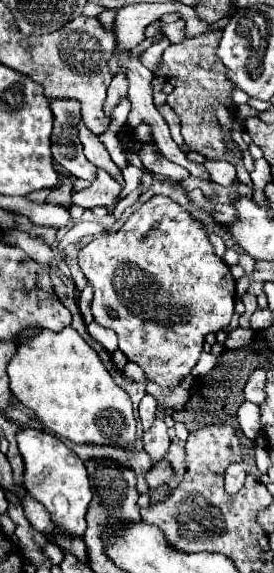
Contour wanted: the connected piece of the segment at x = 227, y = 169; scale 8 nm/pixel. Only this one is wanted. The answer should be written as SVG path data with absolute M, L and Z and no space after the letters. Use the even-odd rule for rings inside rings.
M207 160L207 162L203 162L203 166L207 168L207 174L209 174L211 182L217 182L221 186L231 186L233 184L233 180L235 180L235 168L231 164Z

